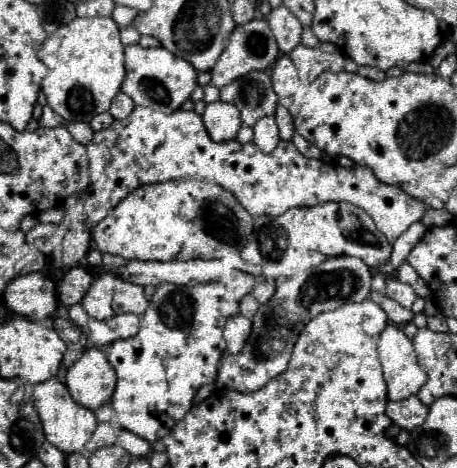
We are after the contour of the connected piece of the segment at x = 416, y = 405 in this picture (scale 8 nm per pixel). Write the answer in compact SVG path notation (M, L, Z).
M411 395L411 397L399 399L399 401L387 401L385 415L399 429L411 431L427 419L427 407L421 405L421 401L415 395Z

